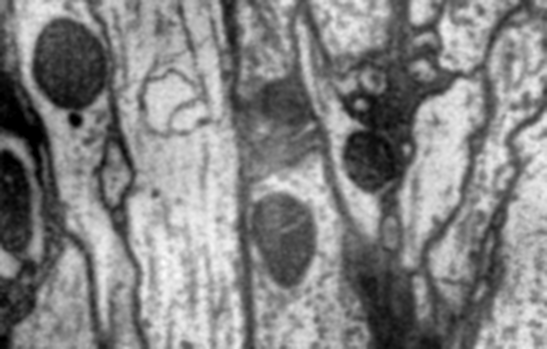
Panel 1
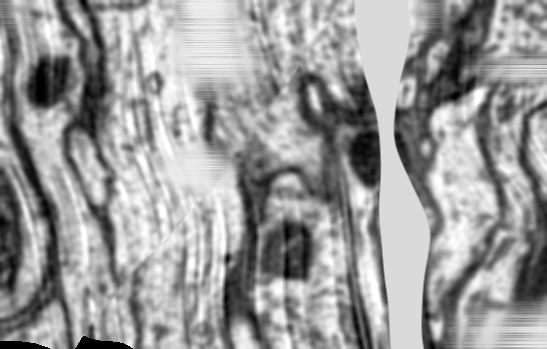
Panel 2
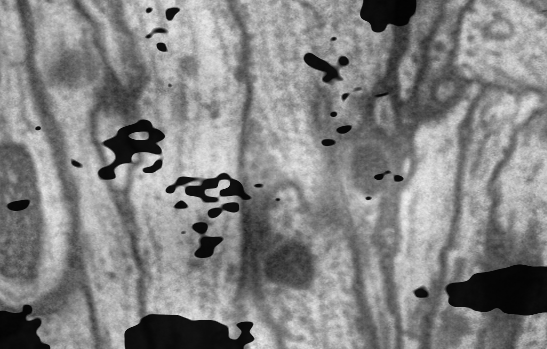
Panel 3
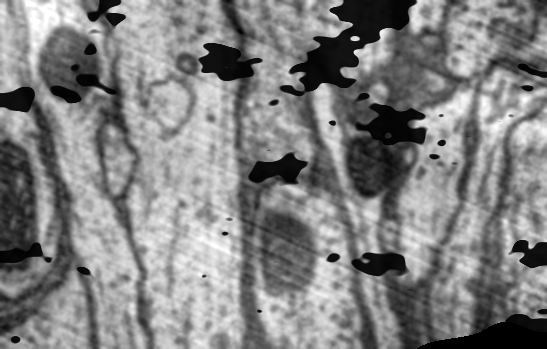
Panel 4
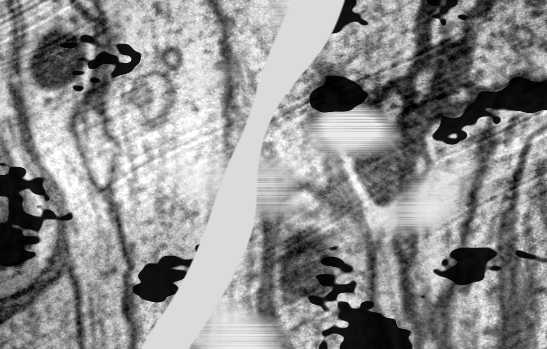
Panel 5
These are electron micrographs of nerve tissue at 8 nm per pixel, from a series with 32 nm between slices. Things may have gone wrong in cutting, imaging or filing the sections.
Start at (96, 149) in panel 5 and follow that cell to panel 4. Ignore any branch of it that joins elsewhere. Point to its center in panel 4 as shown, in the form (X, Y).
(119, 160)

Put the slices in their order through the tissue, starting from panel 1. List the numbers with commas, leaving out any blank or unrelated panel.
1, 4, 5, 2, 3

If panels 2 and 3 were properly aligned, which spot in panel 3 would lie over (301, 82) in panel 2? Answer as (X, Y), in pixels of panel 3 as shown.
(313, 92)

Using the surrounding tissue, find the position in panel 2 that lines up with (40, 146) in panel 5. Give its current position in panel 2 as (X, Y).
(39, 173)

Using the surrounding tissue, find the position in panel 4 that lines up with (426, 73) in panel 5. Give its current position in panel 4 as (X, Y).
(408, 64)

